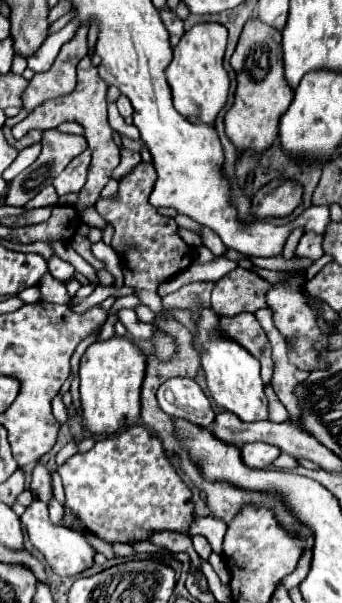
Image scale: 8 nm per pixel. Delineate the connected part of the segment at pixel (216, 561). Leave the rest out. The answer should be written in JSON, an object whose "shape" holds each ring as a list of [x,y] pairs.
{"shape":[[[212,553],[208,561],[210,561],[210,565],[214,567],[214,571],[216,571],[216,575],[220,577],[220,581],[222,581],[224,585],[228,585],[228,583],[230,583],[230,569],[228,569],[228,565],[226,565],[224,557],[220,557],[220,555]]]}

